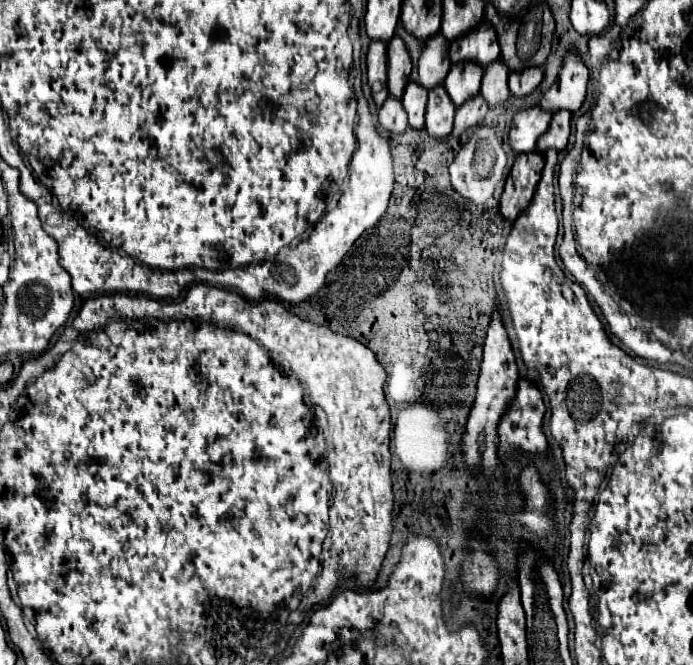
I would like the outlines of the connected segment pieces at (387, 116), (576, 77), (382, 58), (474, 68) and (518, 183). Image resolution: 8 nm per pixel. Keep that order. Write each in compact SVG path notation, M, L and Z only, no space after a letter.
M388 97L388 101L380 107L380 125L392 133L402 133L406 125L406 111L402 109L402 101L396 97Z
M570 49L564 57L564 65L560 69L556 83L544 93L540 105L552 113L560 109L576 111L580 109L586 97L586 83L588 83L588 69L578 51Z
M370 41L366 67L368 67L368 85L372 89L372 97L380 107L390 93L386 89L386 43Z
M452 65L444 87L456 107L480 91L482 73L484 69L478 69L478 65Z
M538 151L520 153L516 157L500 199L500 211L506 219L514 221L518 213L526 209L526 205L530 203L530 197L536 191L542 169L544 169L544 155Z

